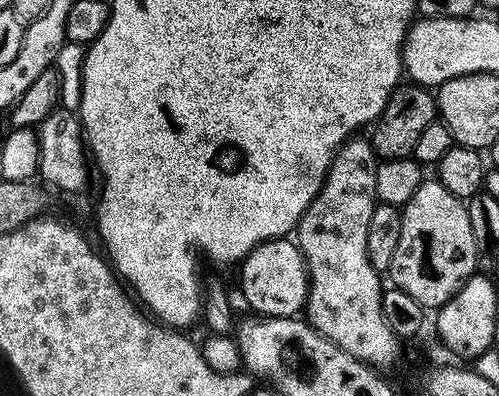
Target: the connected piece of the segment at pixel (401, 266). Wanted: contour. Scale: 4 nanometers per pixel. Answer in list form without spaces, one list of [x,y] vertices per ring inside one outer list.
[[[427,179],[401,209],[401,218],[403,231],[399,235],[399,247],[395,247],[395,259],[391,259],[388,280],[393,280],[390,282],[396,288],[407,291],[415,303],[436,311],[460,291],[468,277],[478,272],[479,250],[475,231],[471,231],[471,219],[467,219],[467,204],[451,195],[441,181]]]

